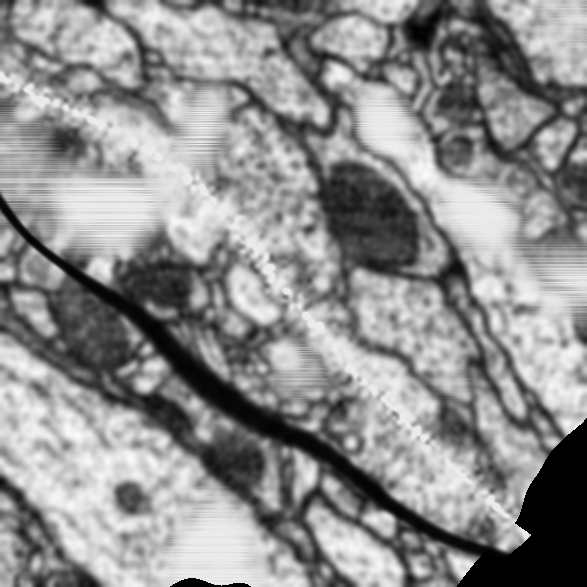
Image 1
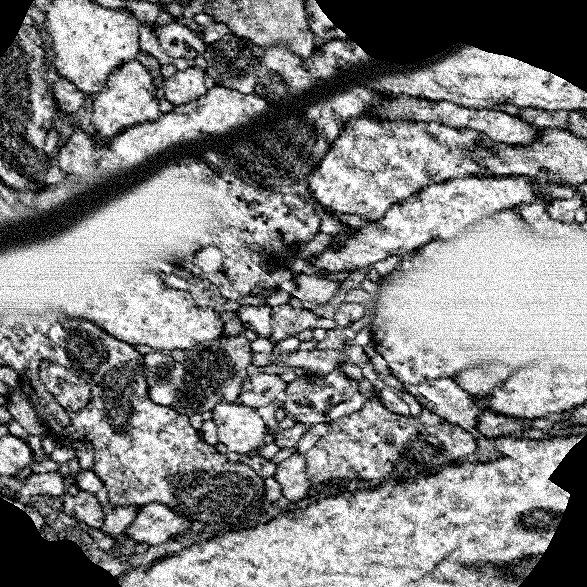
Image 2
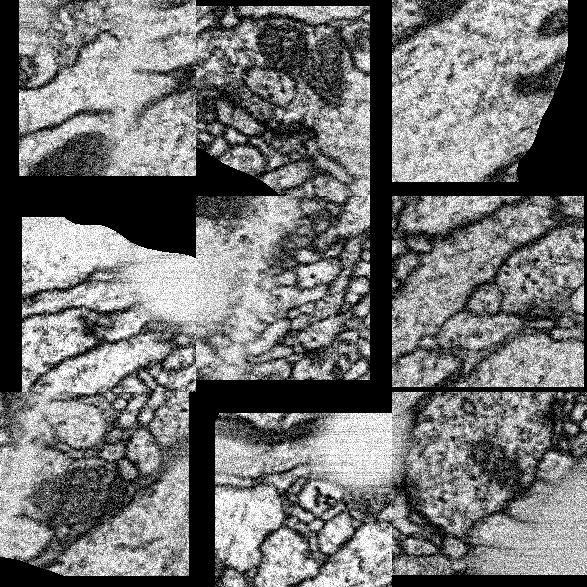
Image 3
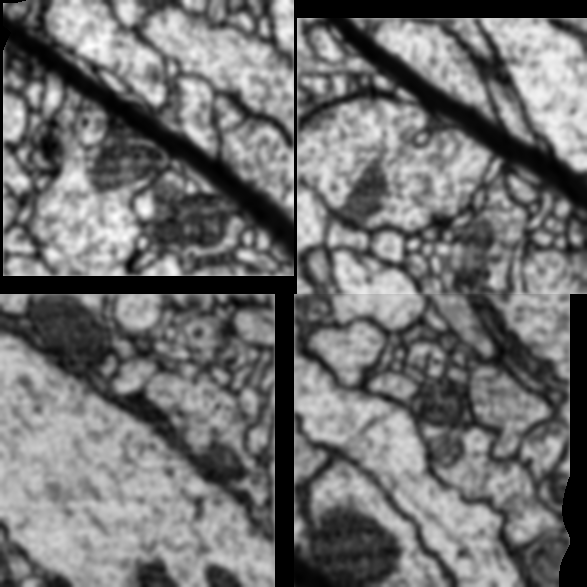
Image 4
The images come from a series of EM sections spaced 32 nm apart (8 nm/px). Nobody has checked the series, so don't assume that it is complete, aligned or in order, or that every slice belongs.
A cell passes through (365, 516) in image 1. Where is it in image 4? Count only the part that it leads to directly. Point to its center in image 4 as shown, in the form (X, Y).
(388, 245)

